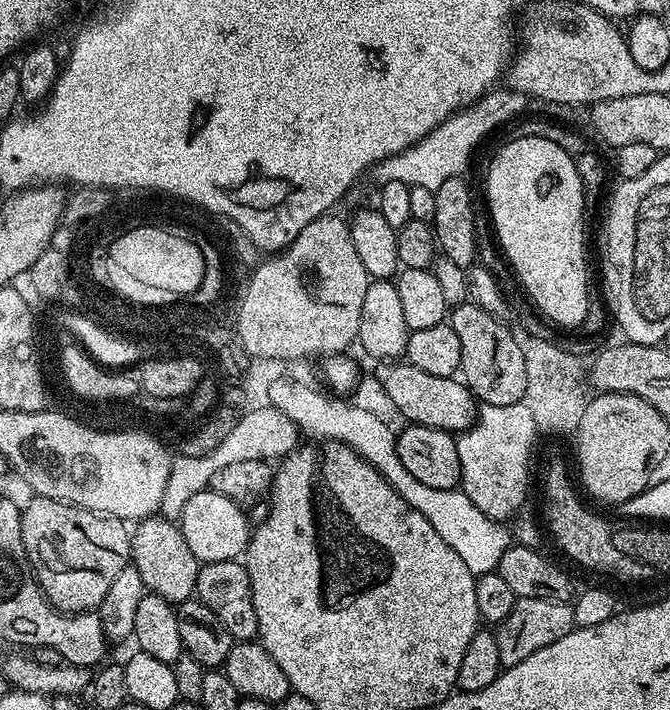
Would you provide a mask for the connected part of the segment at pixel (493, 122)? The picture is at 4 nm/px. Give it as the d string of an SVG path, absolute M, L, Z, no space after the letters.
M493 90L487 95L481 96L474 104L467 108L461 108L446 122L442 122L431 132L426 134L417 144L410 145L406 150L394 154L390 158L379 161L375 165L377 181L380 184L386 182L402 182L409 186L426 186L426 190L436 193L438 186L455 176L463 177L468 163L472 160L472 151L495 130L499 124L507 122L511 116L516 116L527 104L529 97L521 92L511 90Z

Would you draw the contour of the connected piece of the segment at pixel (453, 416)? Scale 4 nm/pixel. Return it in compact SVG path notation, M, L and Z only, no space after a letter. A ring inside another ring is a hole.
M384 362L379 365L376 376L380 379L379 391L388 395L388 400L405 416L408 424L421 424L431 428L441 428L444 432L459 434L465 432L476 418L478 401L468 390L467 384L451 376L426 374L426 370L418 370L418 366L407 362Z

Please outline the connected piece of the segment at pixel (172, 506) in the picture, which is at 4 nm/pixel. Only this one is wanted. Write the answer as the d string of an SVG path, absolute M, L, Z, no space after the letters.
M265 406L257 410L256 415L245 421L244 425L230 430L227 438L213 452L207 452L204 456L198 457L177 455L170 466L170 478L166 478L166 490L162 490L159 515L173 522L179 521L186 502L190 502L194 494L205 491L211 485L217 470L223 470L234 462L279 461L296 450L298 446L296 436L298 437L298 429L294 421L279 409Z

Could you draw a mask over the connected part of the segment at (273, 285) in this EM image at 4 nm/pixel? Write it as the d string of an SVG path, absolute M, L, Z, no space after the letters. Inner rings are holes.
M325 214L311 220L298 234L298 242L288 245L292 251L290 256L281 258L279 254L264 258L251 269L252 277L244 288L240 304L235 309L240 316L240 331L243 336L243 347L249 357L257 356L260 360L272 360L276 356L276 344L293 352L296 356L335 356L347 353L351 344L357 343L362 322L362 301L366 299L366 290L370 277L366 266L358 259L354 251L354 241L350 238L347 219L339 220L336 214ZM300 264L304 268L320 270L320 288L336 288L336 290L320 290L320 302L308 296L300 286Z

